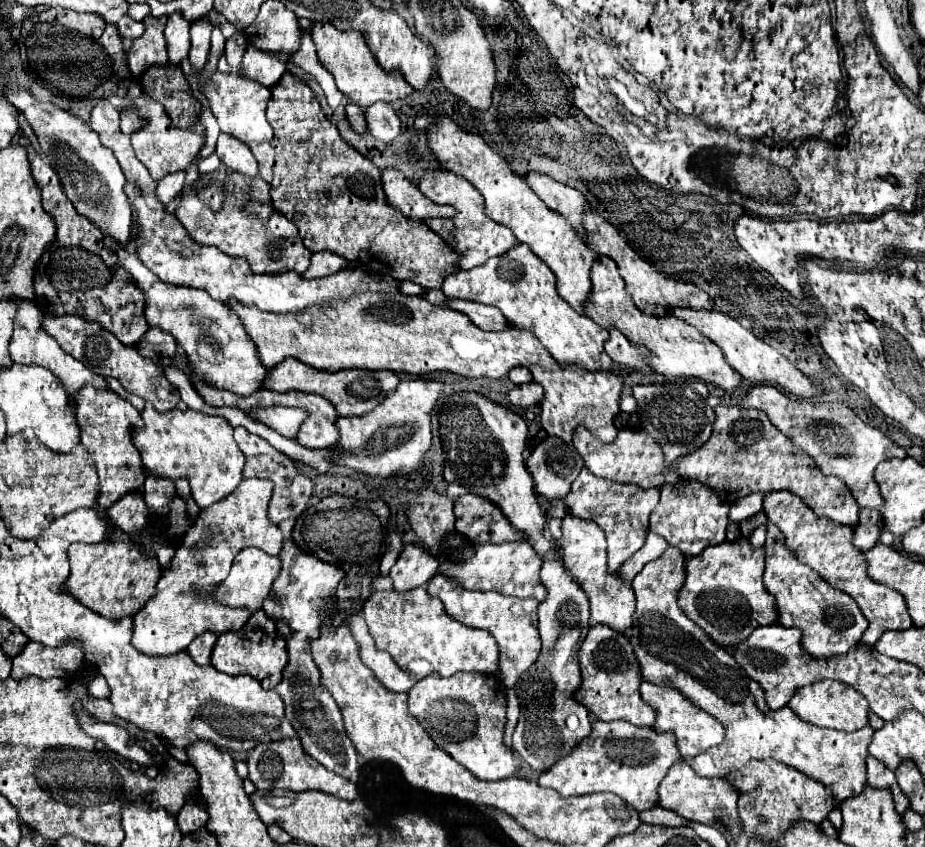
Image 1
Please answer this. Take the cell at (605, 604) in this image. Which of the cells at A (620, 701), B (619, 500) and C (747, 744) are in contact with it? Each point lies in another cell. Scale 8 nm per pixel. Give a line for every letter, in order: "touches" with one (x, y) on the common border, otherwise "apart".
A: touches (610, 627)
B: touches (605, 539)
C: touches (635, 607)

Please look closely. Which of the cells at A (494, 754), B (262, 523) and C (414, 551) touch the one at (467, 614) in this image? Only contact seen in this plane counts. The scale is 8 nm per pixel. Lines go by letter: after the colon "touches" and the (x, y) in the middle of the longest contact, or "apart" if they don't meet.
A: touches (501, 682)
B: apart
C: touches (432, 577)

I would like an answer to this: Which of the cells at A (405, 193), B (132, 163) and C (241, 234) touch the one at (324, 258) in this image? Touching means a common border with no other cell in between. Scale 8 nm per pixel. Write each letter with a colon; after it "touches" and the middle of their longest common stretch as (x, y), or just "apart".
A: apart
B: touches (325, 275)
C: touches (309, 264)

